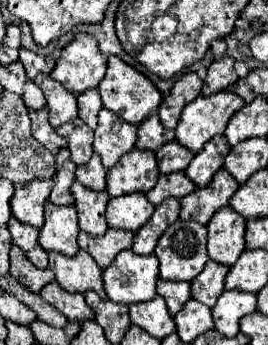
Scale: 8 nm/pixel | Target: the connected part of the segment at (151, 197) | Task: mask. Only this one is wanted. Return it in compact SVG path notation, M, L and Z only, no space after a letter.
M168 173L168 175L158 177L158 183L146 193L146 197L152 205L160 205L166 197L182 199L188 193L192 193L194 189L196 189L196 185L184 173Z

